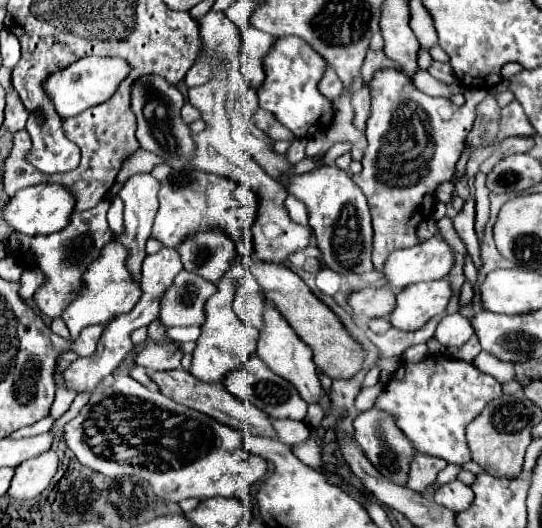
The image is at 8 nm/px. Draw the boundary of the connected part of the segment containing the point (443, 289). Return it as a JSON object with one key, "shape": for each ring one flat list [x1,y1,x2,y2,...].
{"shape":[[447,279,409,285,409,289,403,289,397,295,397,305,387,319,391,327,399,331,417,331,431,317,445,313,449,299,451,299,451,287]]}

